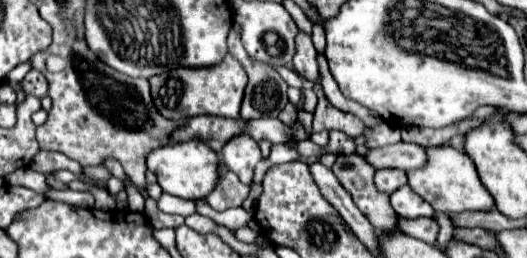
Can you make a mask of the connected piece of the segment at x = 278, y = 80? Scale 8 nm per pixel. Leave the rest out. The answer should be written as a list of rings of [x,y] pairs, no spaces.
[[[248,60],[242,64],[248,74],[248,86],[244,92],[244,102],[241,104],[240,117],[248,121],[258,118],[278,118],[278,114],[288,104],[288,84],[282,76],[262,64]]]

